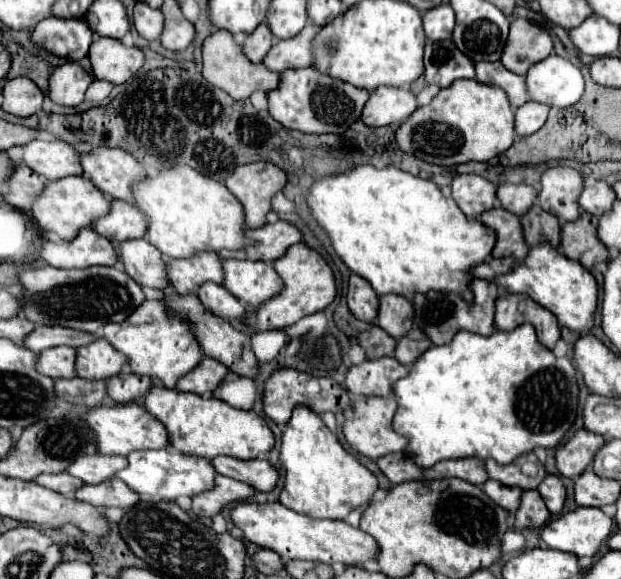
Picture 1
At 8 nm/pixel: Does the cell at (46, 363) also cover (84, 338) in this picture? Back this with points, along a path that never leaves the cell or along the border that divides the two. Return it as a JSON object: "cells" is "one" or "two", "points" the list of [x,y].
{"cells":"two","points":[[37,354],[40,354],[42,351],[45,351],[46,349],[51,349],[52,347],[68,346],[75,348]]}

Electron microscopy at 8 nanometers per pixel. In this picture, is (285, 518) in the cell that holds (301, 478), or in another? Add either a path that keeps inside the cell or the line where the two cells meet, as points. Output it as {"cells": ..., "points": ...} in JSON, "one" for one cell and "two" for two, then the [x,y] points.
{"cells":"two","points":[[278,501],[294,511],[307,513],[318,519],[344,520]]}

